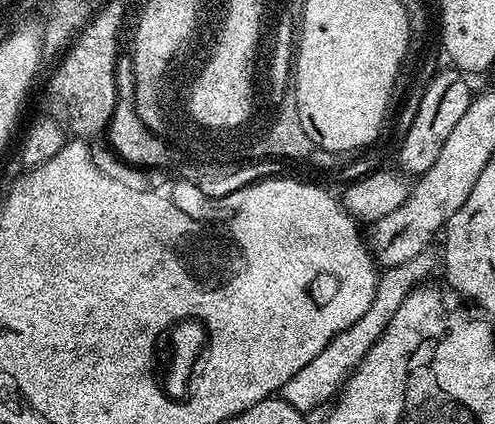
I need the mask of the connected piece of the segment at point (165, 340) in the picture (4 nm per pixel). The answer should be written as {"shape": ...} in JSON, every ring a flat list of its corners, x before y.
{"shape":[[182,314,182,318,170,318,166,330,156,336,154,345,154,386,162,398,170,400,170,406,190,406,194,402,198,382,208,369,210,346,214,346,214,330,202,314]]}

